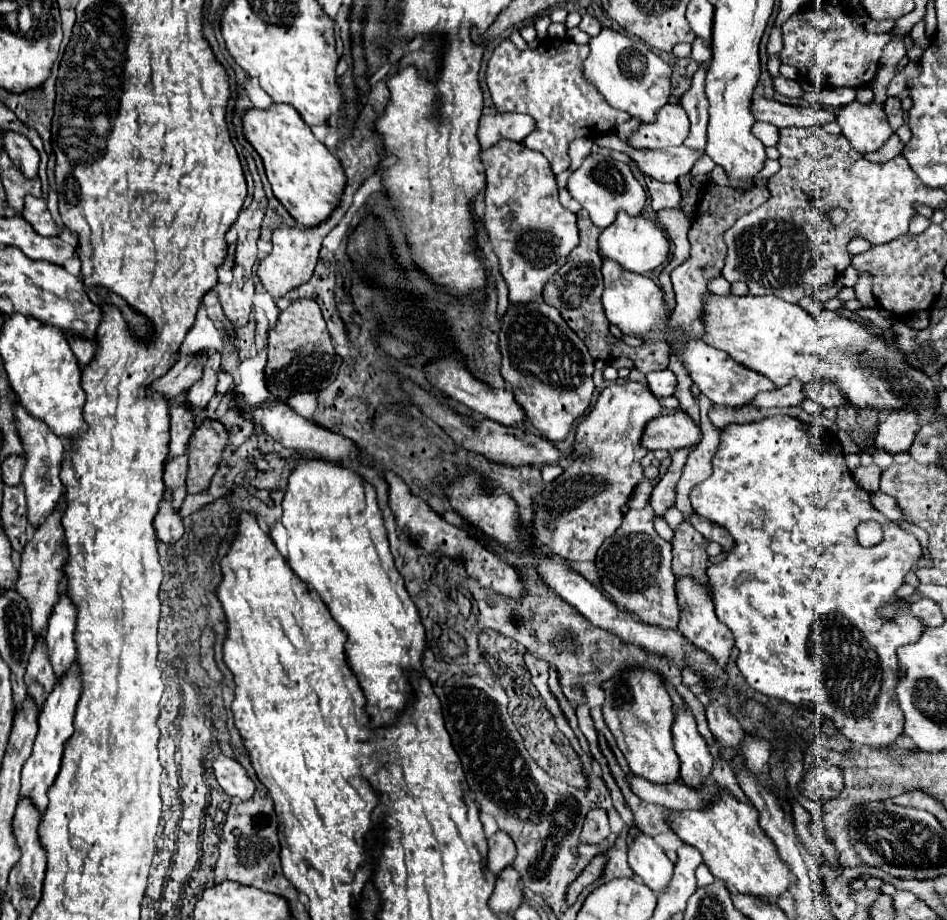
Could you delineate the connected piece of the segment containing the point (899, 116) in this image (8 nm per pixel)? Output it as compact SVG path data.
M887 99L885 101L885 113L889 117L889 123L893 127L893 131L897 131L903 125L903 107L901 107L901 99Z

